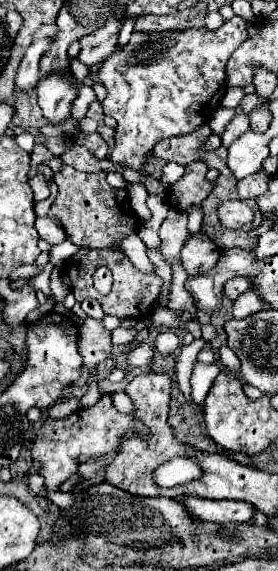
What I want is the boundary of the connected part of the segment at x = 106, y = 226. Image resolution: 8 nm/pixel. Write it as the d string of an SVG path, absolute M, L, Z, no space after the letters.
M64 165L62 171L54 175L54 183L58 185L58 197L52 205L52 215L62 221L68 241L76 247L120 251L120 243L138 233L140 219L130 207L126 189L110 187L104 173L82 173Z

